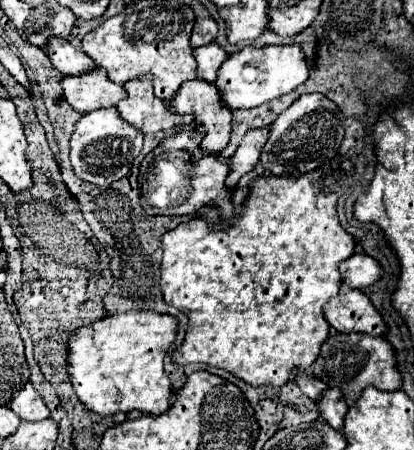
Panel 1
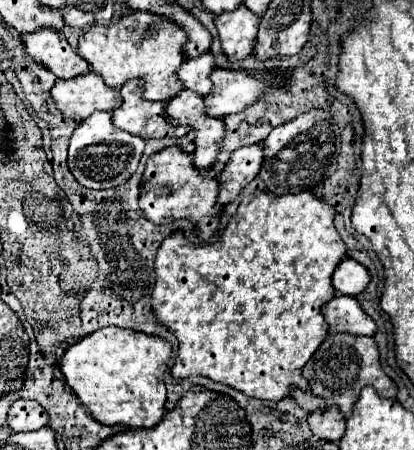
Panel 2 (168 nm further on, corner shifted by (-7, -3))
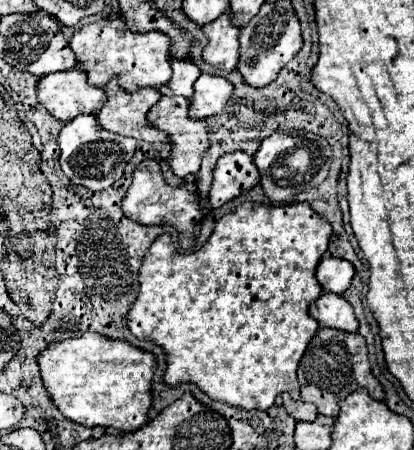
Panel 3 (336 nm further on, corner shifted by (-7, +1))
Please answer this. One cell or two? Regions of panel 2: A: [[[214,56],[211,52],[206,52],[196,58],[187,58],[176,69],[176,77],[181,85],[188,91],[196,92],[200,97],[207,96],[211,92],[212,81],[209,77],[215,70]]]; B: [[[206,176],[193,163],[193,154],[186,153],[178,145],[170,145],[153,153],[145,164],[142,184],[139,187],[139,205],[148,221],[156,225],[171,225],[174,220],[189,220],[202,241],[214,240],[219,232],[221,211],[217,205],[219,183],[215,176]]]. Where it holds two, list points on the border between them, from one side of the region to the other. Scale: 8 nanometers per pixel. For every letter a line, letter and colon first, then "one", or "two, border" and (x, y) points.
A: one
B: one

